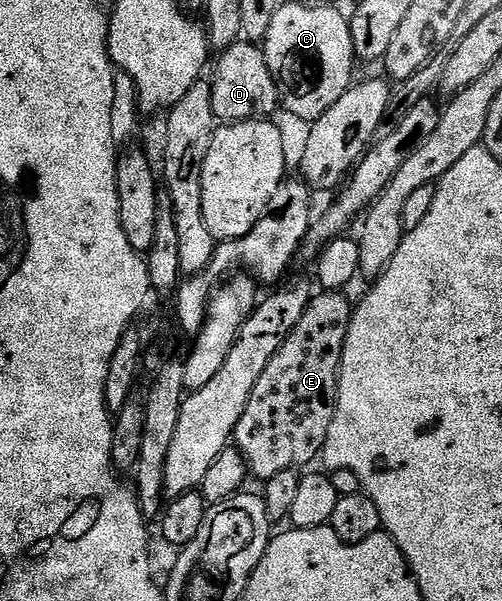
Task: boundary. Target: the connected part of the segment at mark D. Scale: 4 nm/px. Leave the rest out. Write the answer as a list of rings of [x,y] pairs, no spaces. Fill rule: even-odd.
[[[239,41],[233,43],[217,56],[218,68],[215,69],[215,79],[210,83],[210,96],[212,97],[212,109],[215,120],[226,123],[243,123],[245,119],[264,119],[273,116],[274,110],[279,110],[280,100],[276,81],[272,81],[272,73],[266,64],[266,58],[261,46],[257,43]]]

